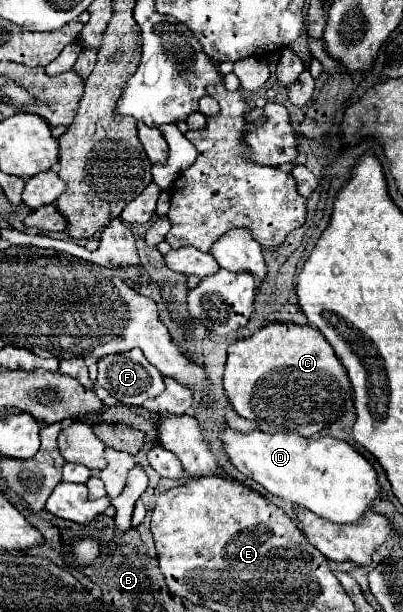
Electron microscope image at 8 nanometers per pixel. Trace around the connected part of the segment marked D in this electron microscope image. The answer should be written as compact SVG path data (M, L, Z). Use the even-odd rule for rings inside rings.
M226 427L222 441L230 463L246 477L260 483L268 493L294 505L306 507L332 523L358 523L374 507L380 493L378 473L350 443L336 437L306 439L300 435L268 435L254 431L240 435Z

